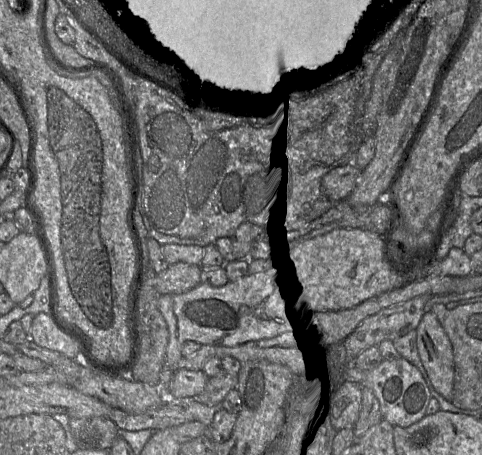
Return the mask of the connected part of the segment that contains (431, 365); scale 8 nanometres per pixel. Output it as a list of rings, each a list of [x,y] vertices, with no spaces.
[[[426,311],[416,328],[417,349],[436,391],[450,401],[454,386],[453,347],[436,315]]]

